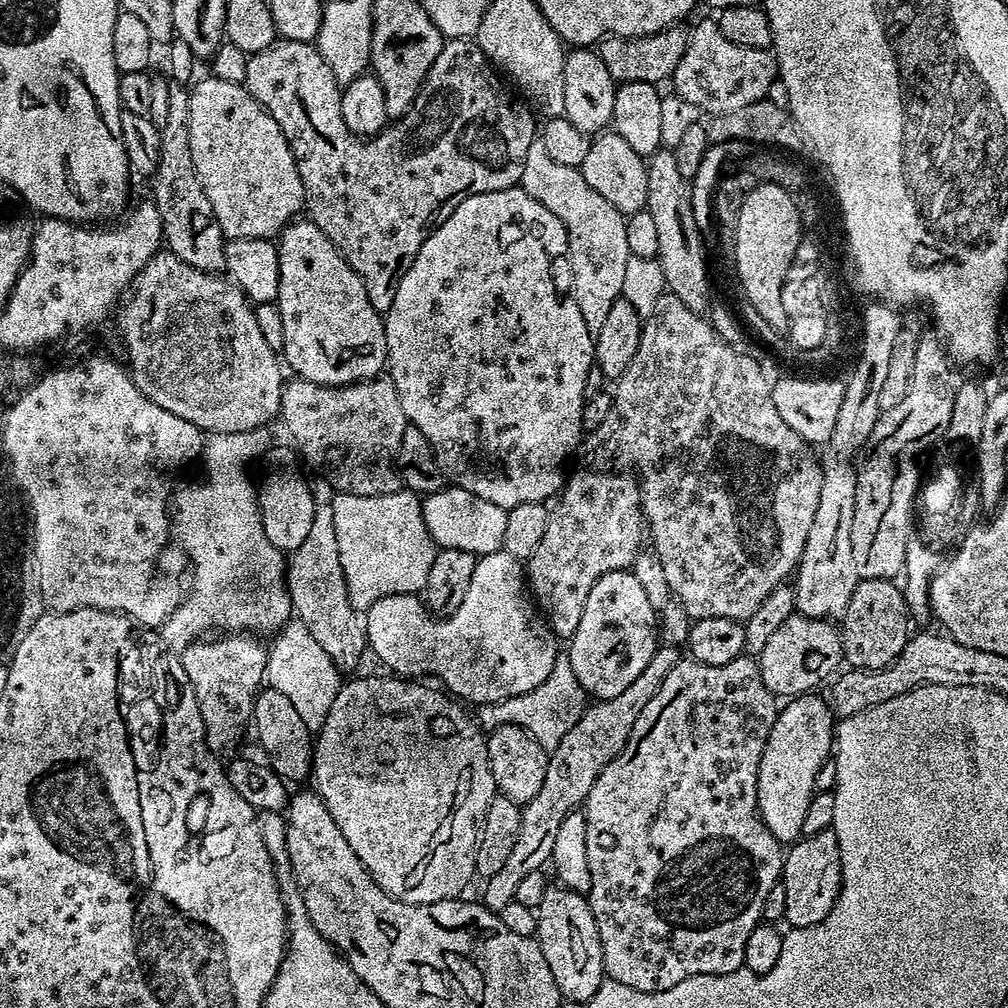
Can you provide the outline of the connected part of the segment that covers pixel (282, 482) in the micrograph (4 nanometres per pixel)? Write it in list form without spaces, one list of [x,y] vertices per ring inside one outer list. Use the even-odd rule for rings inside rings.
[[[272,448],[268,452],[269,472],[265,474],[264,481],[258,484],[258,503],[260,517],[262,518],[262,530],[266,530],[266,538],[277,550],[285,554],[291,554],[302,546],[306,539],[306,533],[314,523],[314,510],[316,499],[312,497],[312,486],[309,477],[304,477],[296,469],[298,456],[295,451],[287,452],[284,448]]]

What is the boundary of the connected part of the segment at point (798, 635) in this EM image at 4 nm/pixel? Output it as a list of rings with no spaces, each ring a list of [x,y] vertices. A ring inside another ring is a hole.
[[[793,614],[774,630],[774,634],[770,634],[770,642],[766,642],[766,650],[762,650],[758,663],[760,678],[773,696],[795,698],[811,693],[841,667],[842,649],[837,625],[827,620],[809,620],[807,616]]]

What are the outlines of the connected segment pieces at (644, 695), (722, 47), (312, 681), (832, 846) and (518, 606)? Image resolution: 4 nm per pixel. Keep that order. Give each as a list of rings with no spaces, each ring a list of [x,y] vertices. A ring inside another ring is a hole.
[[[672,646],[657,647],[650,662],[646,662],[646,670],[642,670],[642,674],[638,674],[638,678],[634,678],[634,682],[630,682],[630,686],[626,686],[622,694],[609,700],[589,703],[582,718],[574,722],[574,730],[570,730],[570,734],[566,734],[566,738],[558,742],[558,746],[548,757],[546,778],[542,778],[538,794],[534,794],[534,798],[523,805],[518,838],[514,838],[514,850],[510,850],[502,870],[483,881],[484,907],[491,908],[498,914],[507,903],[515,901],[522,878],[526,878],[526,874],[541,871],[549,863],[558,828],[567,815],[583,805],[598,774],[602,774],[602,770],[606,770],[608,763],[620,753],[622,746],[626,746],[630,730],[634,730],[634,722],[638,722],[638,714],[642,714],[642,706],[646,706],[646,702],[654,698],[658,686],[662,686],[666,674],[670,674],[670,670],[678,662],[676,652],[677,649]]]
[[[715,19],[704,20],[688,33],[688,45],[672,72],[670,84],[673,84],[675,95],[686,102],[690,102],[701,113],[708,112],[712,116],[730,114],[730,110],[742,110],[742,106],[750,106],[754,102],[765,99],[770,86],[778,79],[776,71],[776,57],[769,49],[738,46],[729,42],[723,35],[719,23]]]
[[[290,618],[273,640],[265,668],[267,683],[276,692],[286,695],[313,734],[319,733],[340,689],[341,671],[298,619]]]
[[[831,828],[795,841],[784,857],[782,883],[786,888],[786,908],[783,919],[793,928],[822,922],[826,914],[830,914],[840,893],[841,874],[838,838]]]
[[[503,550],[477,559],[474,578],[470,578],[470,590],[466,590],[462,606],[458,606],[452,616],[433,616],[423,599],[416,594],[387,596],[374,602],[366,612],[366,644],[371,655],[373,652],[389,668],[385,668],[389,673],[400,678],[424,678],[429,672],[445,684],[443,687],[453,697],[461,701],[469,700],[472,706],[514,698],[534,690],[534,686],[542,686],[550,670],[554,670],[558,655],[557,637],[552,635],[552,629],[530,595],[525,565]]]

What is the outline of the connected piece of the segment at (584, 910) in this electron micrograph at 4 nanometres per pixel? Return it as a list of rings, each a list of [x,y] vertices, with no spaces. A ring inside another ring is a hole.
[[[549,886],[546,894],[542,894],[542,902],[535,915],[534,939],[540,943],[542,958],[546,958],[550,974],[554,974],[561,997],[565,1001],[576,1000],[582,1006],[587,1005],[606,979],[602,942],[598,938],[598,926],[587,899],[572,889]]]

